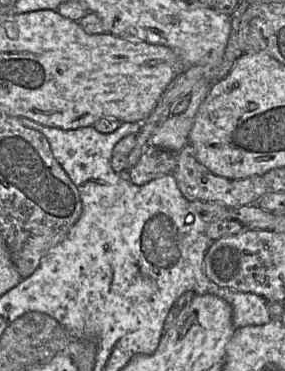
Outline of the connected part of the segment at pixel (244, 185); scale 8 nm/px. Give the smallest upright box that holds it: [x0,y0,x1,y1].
[172,144,268,208]

